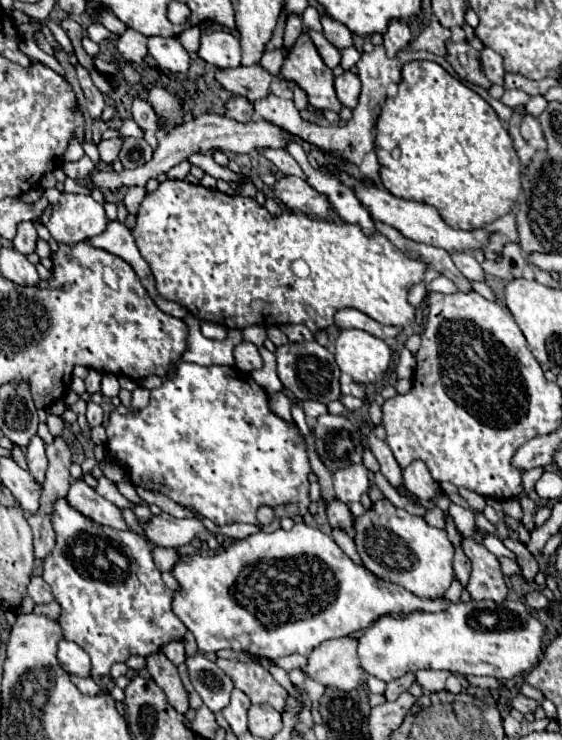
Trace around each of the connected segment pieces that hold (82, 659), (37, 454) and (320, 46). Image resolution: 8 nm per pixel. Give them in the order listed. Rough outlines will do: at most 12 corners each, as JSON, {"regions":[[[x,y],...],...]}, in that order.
{"regions":[[[62,639],[58,661],[66,673],[90,677],[90,657]],[[34,435],[28,443],[28,471],[44,481],[46,445]],[[308,29],[322,61],[330,69],[340,63],[340,51],[322,33]]]}

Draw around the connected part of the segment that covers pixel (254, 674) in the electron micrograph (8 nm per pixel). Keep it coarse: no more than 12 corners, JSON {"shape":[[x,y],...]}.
{"shape":[[216,663],[252,703],[284,709],[288,691],[260,663]]}

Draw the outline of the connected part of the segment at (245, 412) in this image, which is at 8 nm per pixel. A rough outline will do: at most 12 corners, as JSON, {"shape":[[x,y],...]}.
{"shape":[[180,363],[110,459],[216,525],[306,515],[304,435],[254,379]]}

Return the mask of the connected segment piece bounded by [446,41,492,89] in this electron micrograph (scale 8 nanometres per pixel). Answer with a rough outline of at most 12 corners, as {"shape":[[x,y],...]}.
{"shape":[[448,41],[448,63],[460,79],[490,89],[480,53],[466,41]]}

